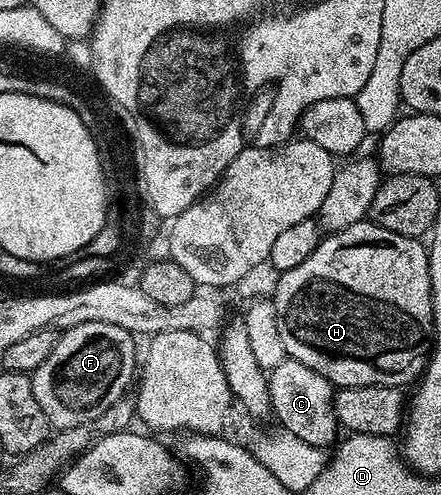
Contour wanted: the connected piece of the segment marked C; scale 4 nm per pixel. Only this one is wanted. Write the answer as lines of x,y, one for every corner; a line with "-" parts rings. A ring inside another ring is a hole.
286,356
283,364
268,371
269,395
271,396
272,417
277,417
280,429
299,436
299,440
307,440
307,444
329,448
338,441
339,423
333,407
335,387
319,372
309,366
308,361
300,362

